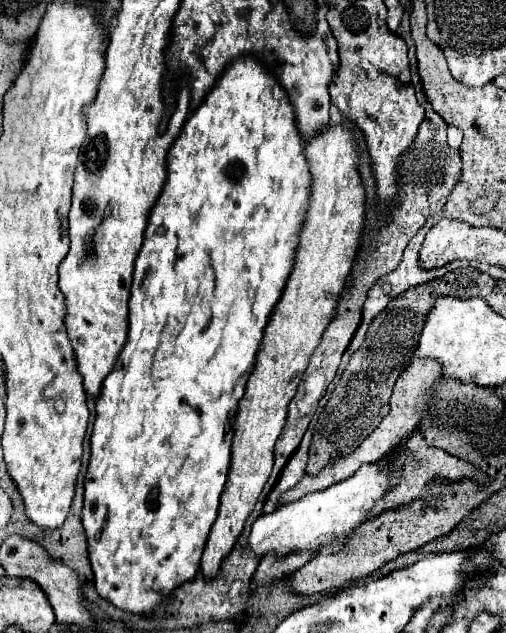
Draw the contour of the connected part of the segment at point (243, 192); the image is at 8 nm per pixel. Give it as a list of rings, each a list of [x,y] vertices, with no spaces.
[[[250,58],[234,60],[226,72],[218,78],[218,84],[204,98],[200,108],[196,108],[184,128],[174,140],[168,156],[168,178],[164,192],[160,194],[156,206],[150,212],[148,228],[144,232],[144,244],[136,258],[134,284],[130,296],[130,326],[128,340],[122,348],[114,370],[102,384],[102,392],[96,400],[96,422],[90,438],[90,464],[84,480],[84,506],[82,506],[82,526],[88,538],[88,556],[94,572],[94,586],[98,596],[108,600],[112,606],[138,614],[154,616],[156,608],[170,600],[170,594],[186,582],[192,582],[200,572],[202,552],[210,534],[210,528],[218,516],[218,500],[226,482],[226,472],[230,468],[230,444],[232,444],[232,416],[238,410],[238,400],[244,394],[244,386],[254,368],[254,358],[262,340],[262,330],[268,316],[278,302],[286,278],[292,270],[294,252],[298,246],[298,232],[304,222],[306,206],[310,194],[310,172],[304,156],[304,142],[296,130],[296,120],[292,104],[270,74],[270,70],[260,62]]]

